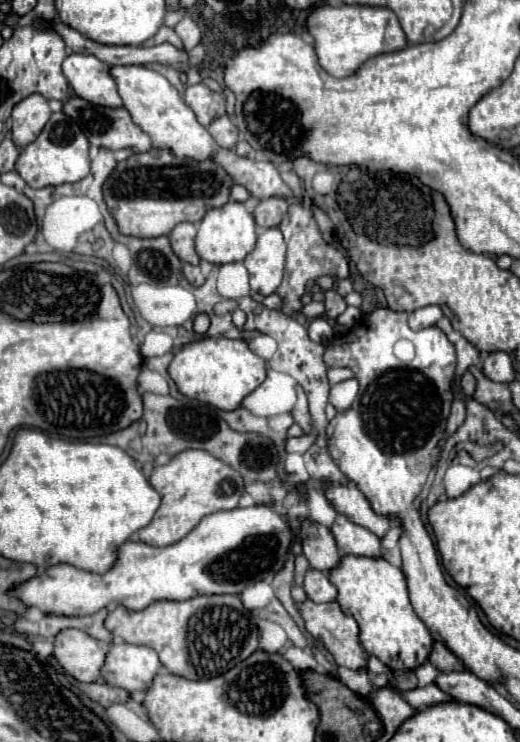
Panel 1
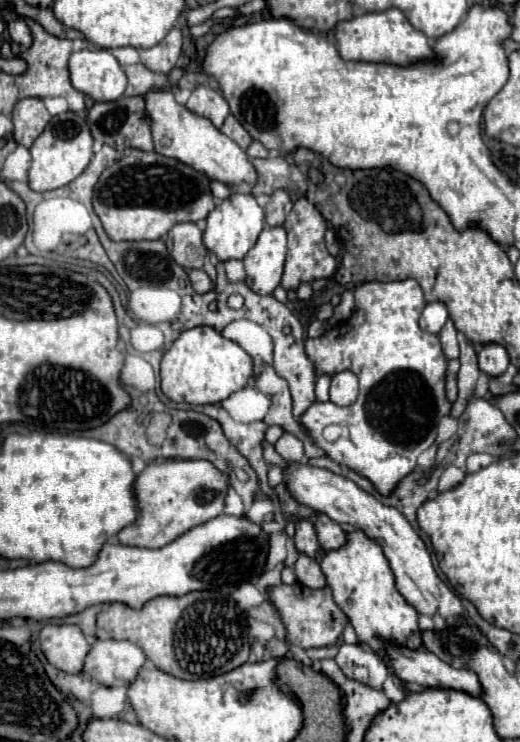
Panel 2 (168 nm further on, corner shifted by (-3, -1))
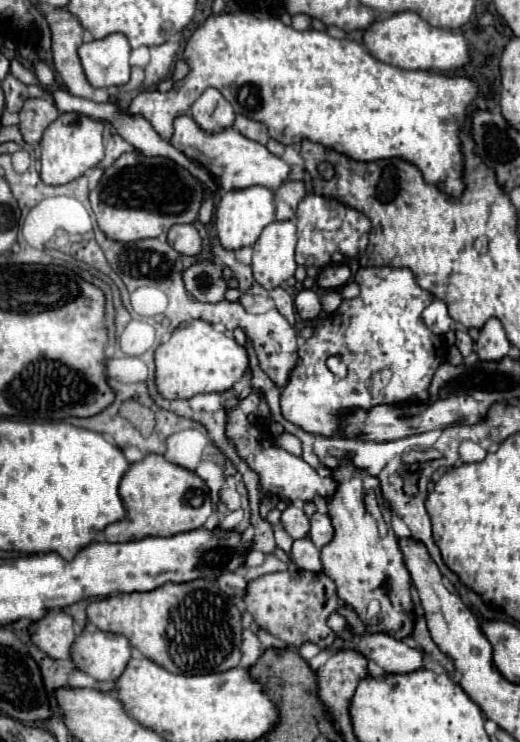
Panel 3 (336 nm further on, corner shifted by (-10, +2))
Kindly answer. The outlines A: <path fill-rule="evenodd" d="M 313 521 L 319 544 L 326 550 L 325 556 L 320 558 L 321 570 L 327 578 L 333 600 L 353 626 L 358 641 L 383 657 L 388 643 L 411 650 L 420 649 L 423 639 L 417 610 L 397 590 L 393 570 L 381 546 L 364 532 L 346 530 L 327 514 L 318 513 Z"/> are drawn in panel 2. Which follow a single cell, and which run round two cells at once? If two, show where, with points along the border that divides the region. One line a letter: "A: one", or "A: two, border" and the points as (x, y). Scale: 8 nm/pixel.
A: two, border (349, 530), (343, 545), (326, 552)

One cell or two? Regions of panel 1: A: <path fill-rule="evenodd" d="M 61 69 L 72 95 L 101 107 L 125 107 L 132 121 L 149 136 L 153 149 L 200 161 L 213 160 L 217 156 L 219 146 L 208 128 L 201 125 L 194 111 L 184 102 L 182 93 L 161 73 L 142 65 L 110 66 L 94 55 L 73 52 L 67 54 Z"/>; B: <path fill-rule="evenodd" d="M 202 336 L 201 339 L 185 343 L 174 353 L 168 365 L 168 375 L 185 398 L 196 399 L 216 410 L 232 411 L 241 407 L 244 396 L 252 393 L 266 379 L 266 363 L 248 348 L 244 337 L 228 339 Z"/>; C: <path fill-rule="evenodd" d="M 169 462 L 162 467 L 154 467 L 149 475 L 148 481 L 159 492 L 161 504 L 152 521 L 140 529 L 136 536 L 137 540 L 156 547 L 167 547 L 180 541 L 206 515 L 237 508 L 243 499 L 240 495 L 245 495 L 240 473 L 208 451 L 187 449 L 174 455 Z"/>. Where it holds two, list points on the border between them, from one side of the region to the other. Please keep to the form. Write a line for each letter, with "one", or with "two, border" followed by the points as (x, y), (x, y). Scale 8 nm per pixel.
A: two, border (110, 66), (109, 70), (114, 78), (117, 93), (123, 105)
B: one
C: one

